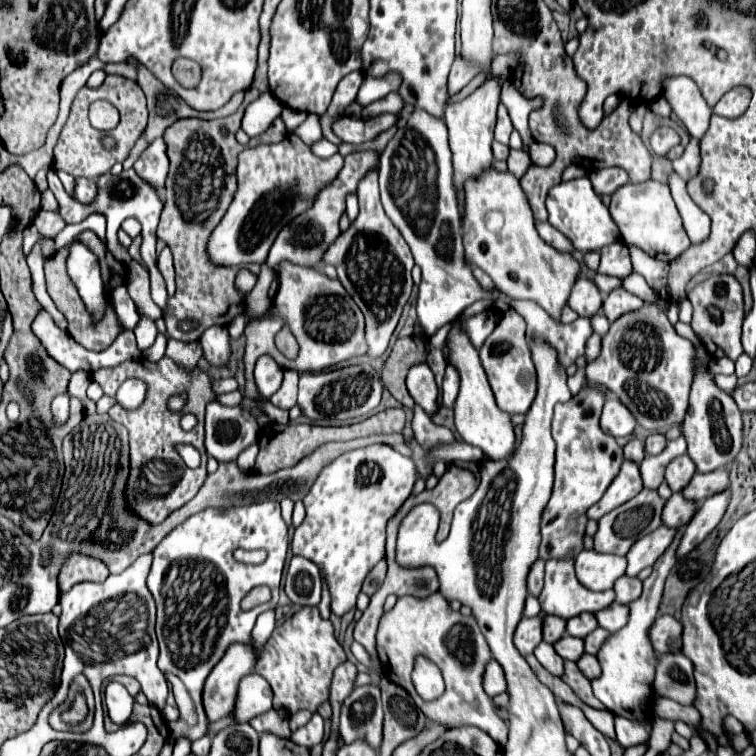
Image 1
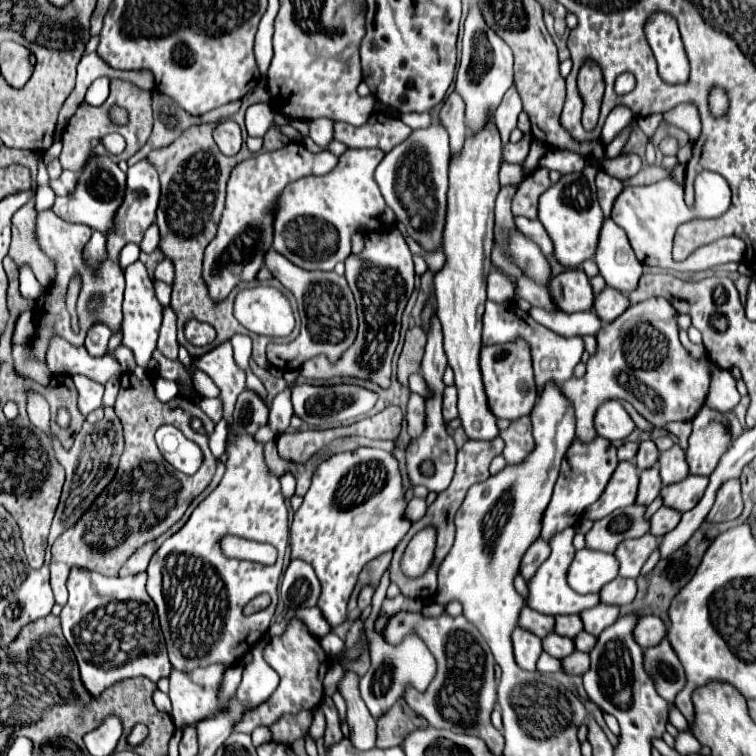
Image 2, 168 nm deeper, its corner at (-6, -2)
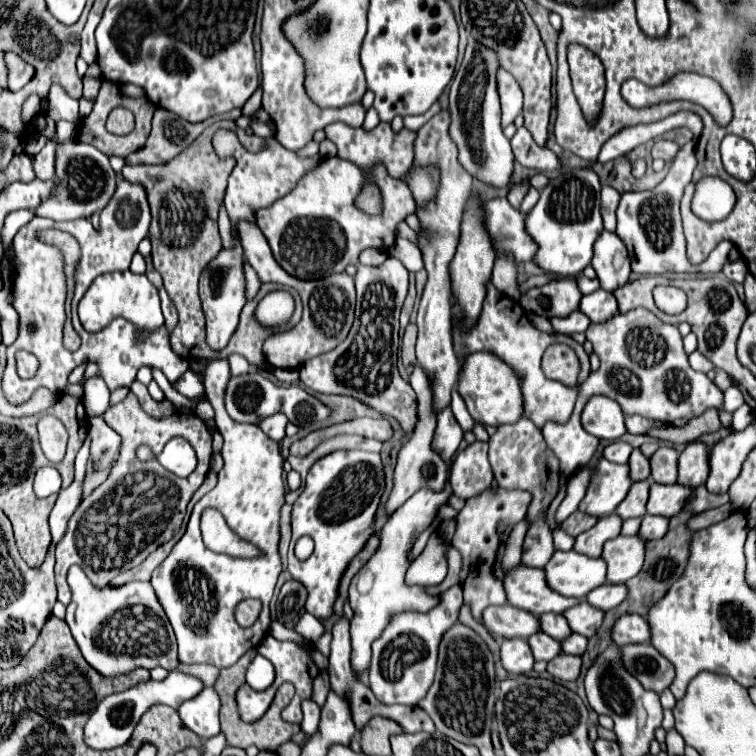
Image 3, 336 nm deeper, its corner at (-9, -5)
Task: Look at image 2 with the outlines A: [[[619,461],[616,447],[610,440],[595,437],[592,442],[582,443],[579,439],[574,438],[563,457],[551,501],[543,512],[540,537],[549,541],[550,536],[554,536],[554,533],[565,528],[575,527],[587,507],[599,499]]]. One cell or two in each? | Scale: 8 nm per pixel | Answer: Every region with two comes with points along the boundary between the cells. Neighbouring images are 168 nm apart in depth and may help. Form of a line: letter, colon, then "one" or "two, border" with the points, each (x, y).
A: one

